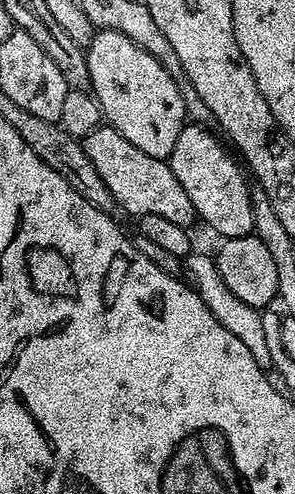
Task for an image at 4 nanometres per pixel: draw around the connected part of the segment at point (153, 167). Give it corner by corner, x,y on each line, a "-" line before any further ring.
100,125
86,136
84,146
88,161
96,165
96,173
100,173
100,179
108,185
108,191
119,208
123,207
133,217
159,215
175,225
193,228
193,223
196,223
194,206
192,201
188,201
188,193
184,193
184,185
176,181
176,173
172,173
167,160
148,157
148,153
136,149
132,141
127,141
109,125

